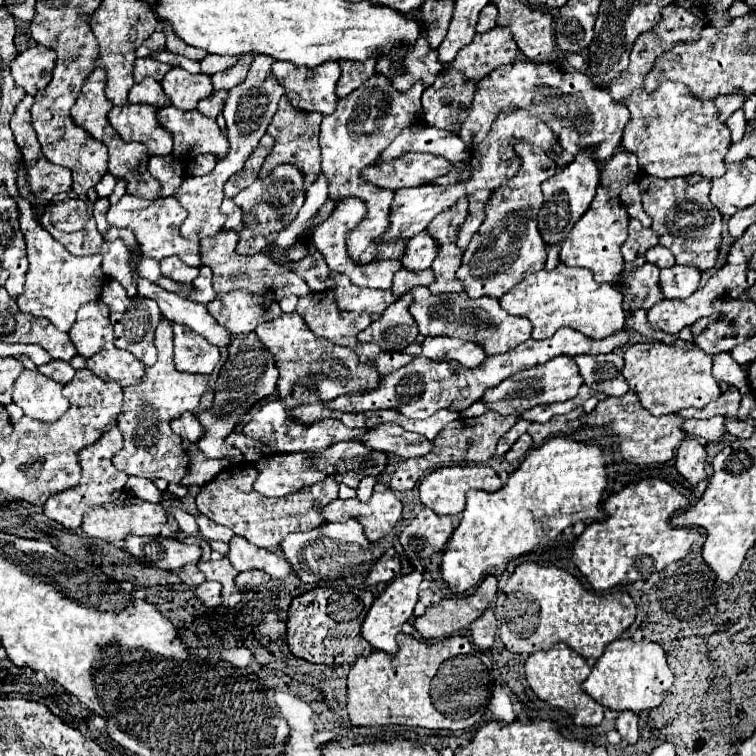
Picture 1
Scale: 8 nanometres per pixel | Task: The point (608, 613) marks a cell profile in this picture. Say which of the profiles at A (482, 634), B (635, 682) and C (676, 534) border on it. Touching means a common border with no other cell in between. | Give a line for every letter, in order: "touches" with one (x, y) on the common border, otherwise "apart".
A: touches (496, 619)
B: touches (606, 646)
C: touches (607, 591)

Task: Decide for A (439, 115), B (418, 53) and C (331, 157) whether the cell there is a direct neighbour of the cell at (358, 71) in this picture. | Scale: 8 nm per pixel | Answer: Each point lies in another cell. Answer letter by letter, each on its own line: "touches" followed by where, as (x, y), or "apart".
A: apart
B: touches (375, 64)
C: touches (357, 87)

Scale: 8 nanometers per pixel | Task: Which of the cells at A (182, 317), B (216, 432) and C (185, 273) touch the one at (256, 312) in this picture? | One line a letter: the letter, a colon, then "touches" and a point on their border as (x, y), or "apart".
A: touches (217, 321)
B: touches (243, 333)
C: apart

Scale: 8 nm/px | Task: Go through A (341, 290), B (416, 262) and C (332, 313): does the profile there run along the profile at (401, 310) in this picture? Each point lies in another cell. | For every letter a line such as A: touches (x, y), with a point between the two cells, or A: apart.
A: touches (384, 310)
B: apart
C: touches (372, 343)

